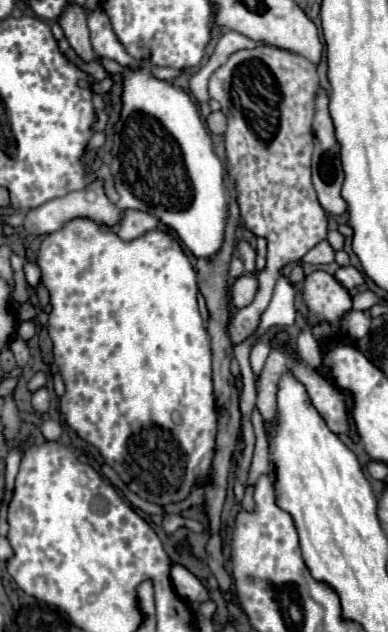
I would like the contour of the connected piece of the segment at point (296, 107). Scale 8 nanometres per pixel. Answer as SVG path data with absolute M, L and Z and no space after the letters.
M263 45L257 49L243 49L233 53L223 67L219 67L209 79L209 95L211 99L221 103L221 111L227 115L227 131L225 131L225 149L227 149L227 165L229 175L239 193L239 209L245 221L245 227L267 241L267 265L257 275L259 291L255 301L249 307L239 309L229 327L229 339L237 345L245 337L249 337L261 319L261 313L267 309L271 301L273 287L281 275L281 269L289 263L297 263L309 249L313 249L319 241L327 237L327 215L317 201L317 193L311 183L311 155L313 155L313 115L315 115L315 99L319 91L319 75L315 65L291 51L277 49L271 45Z

